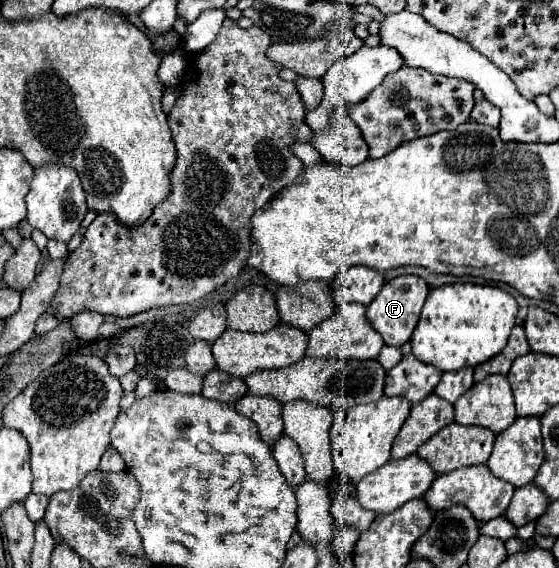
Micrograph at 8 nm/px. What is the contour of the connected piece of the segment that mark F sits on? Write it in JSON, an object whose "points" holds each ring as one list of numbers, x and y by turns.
{"points":[[414,274,398,276,398,278,392,278,390,282,384,284,384,288,378,292,378,296,368,306,366,318,376,328,376,332,382,334,382,338,384,338,386,344,402,346,404,342,410,340,410,336,412,336,412,332,414,332,414,328,418,324,422,306,426,302,428,290,430,290,430,286,424,282,424,278,414,276]]}

